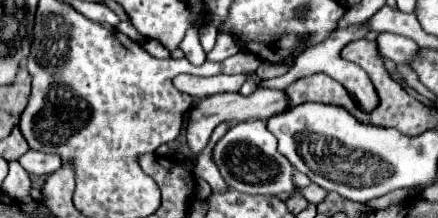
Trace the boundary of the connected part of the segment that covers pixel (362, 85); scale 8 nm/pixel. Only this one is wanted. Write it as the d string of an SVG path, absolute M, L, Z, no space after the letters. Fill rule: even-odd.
M358 24L356 28L344 28L344 30L340 30L340 32L334 32L334 34L330 34L326 40L322 40L320 44L314 44L314 46L306 48L306 50L296 58L296 62L294 62L294 66L290 68L290 72L284 74L284 76L280 76L282 80L280 80L280 78L272 78L272 80L260 82L258 86L282 90L282 88L286 88L290 82L294 82L294 80L298 80L298 78L304 78L304 76L310 76L310 74L316 74L316 72L324 72L324 74L332 76L334 80L338 80L340 84L344 84L344 88L348 90L348 94L356 100L356 104L358 104L364 112L372 112L372 110L378 106L378 94L376 94L372 82L368 80L368 76L364 76L364 70L362 70L360 66L346 60L344 61L340 56L340 51L344 44L362 38L366 32L368 32L368 30L366 30L362 24Z

